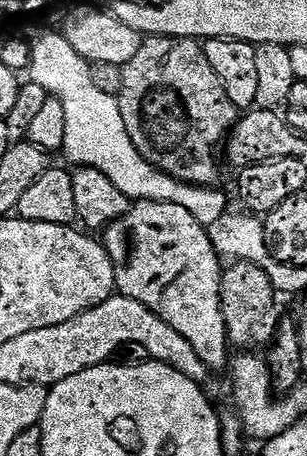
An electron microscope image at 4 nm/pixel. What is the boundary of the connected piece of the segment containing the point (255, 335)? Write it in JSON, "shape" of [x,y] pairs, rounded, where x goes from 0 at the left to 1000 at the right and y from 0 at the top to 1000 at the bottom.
{"shape":[[[782,570],[726,586],[713,649],[736,741],[752,765],[775,763],[762,768],[788,776],[827,776],[886,752],[912,700],[906,686],[912,649],[886,627],[873,601],[860,601],[860,592],[847,592],[840,579]]]}

